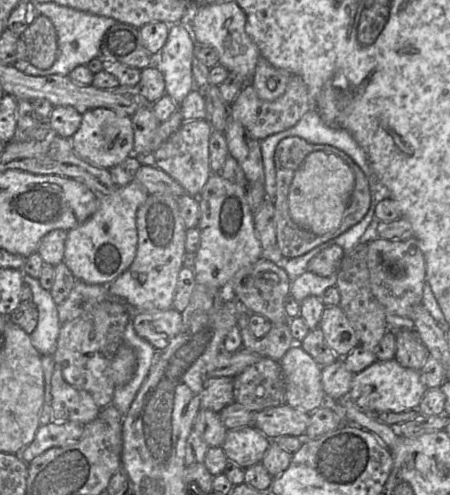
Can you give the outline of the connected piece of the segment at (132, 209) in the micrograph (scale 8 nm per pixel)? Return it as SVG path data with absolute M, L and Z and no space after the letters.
M137 182L118 187L110 195L97 196L98 207L82 225L68 230L63 263L77 280L109 285L133 262L137 249L136 214L149 193Z

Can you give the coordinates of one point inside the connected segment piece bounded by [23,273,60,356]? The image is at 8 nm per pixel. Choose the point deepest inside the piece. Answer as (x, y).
(44, 338)

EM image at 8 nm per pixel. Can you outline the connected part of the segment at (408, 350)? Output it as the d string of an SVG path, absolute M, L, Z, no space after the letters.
M412 328L394 330L396 352L394 359L403 367L420 371L428 357L428 350Z

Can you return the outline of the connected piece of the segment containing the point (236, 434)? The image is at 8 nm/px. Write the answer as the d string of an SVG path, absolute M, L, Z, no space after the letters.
M254 426L228 430L221 446L229 461L243 469L261 463L271 440Z

